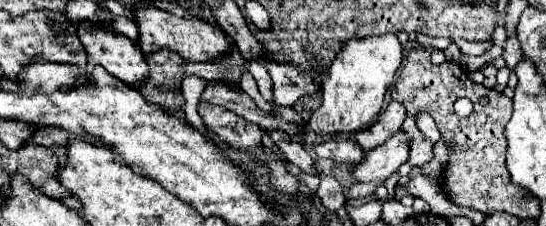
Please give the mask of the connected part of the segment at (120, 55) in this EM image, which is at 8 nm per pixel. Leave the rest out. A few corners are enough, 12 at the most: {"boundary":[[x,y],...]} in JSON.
{"boundary":[[77,25],[91,69],[129,87],[149,79],[137,43],[109,29]]}

